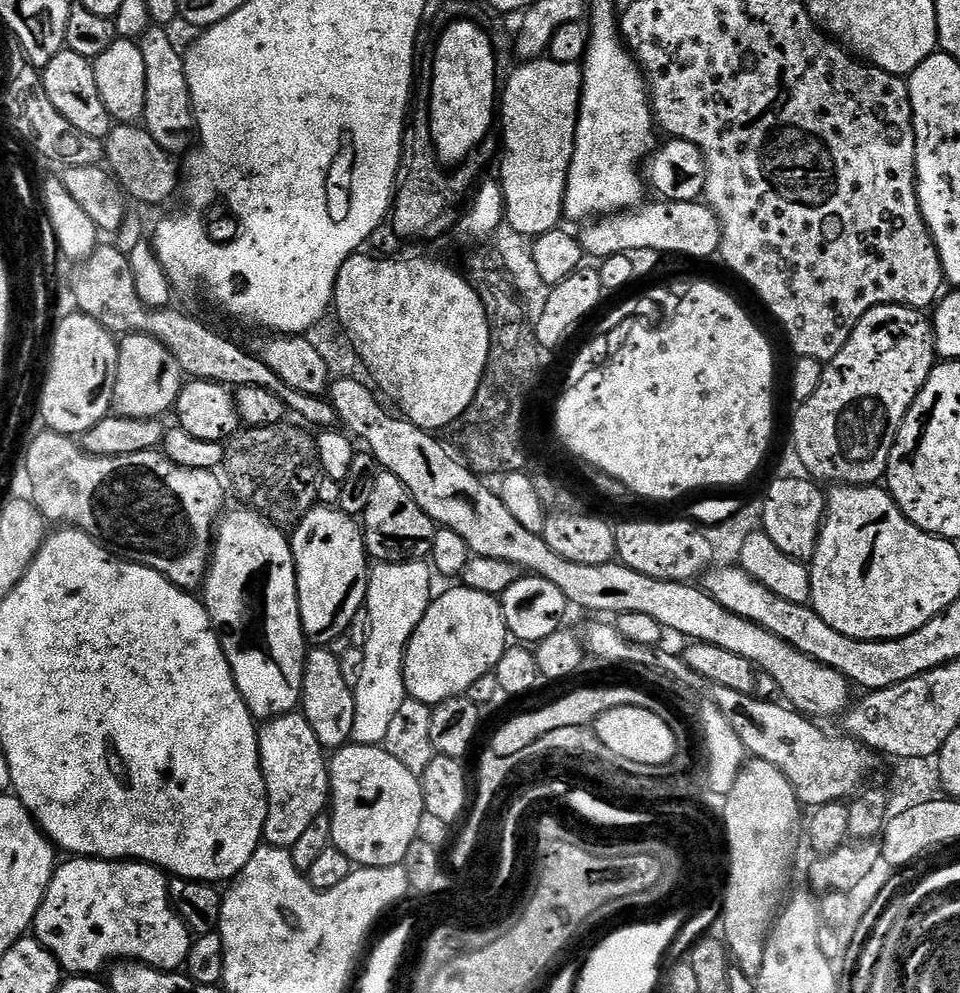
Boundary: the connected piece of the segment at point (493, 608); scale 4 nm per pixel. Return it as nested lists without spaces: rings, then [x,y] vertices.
[[[463,586],[452,588],[449,592],[442,593],[441,596],[439,593],[433,599],[432,605],[426,610],[426,614],[422,614],[422,622],[418,622],[418,630],[414,630],[414,634],[406,646],[406,654],[404,655],[404,691],[409,697],[431,706],[441,704],[443,700],[449,700],[455,696],[463,696],[470,690],[470,686],[474,686],[474,682],[478,682],[478,678],[482,678],[482,674],[493,671],[498,666],[502,654],[508,647],[510,647],[510,633],[506,626],[506,618],[502,614],[502,606],[497,597],[482,594],[482,590],[470,590]]]

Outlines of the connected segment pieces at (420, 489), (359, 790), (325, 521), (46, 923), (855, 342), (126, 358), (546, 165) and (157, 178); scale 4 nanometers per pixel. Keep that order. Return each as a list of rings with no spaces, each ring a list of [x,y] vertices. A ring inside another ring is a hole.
[[[336,378],[331,381],[330,399],[340,424],[357,441],[360,439],[364,443],[361,445],[371,452],[383,471],[394,474],[394,478],[404,483],[414,502],[422,506],[433,522],[461,536],[472,556],[502,558],[502,562],[514,562],[525,573],[546,578],[546,582],[554,582],[573,609],[612,612],[613,617],[647,614],[660,624],[661,629],[668,631],[669,628],[680,636],[688,636],[684,638],[689,641],[701,640],[722,646],[722,650],[730,650],[730,654],[738,654],[756,665],[759,671],[770,674],[770,678],[778,682],[781,697],[796,711],[803,712],[805,717],[839,717],[849,707],[850,684],[842,674],[794,650],[782,642],[782,638],[770,634],[764,628],[738,618],[738,614],[730,614],[730,610],[718,606],[718,602],[714,602],[714,598],[710,598],[703,587],[682,580],[650,578],[619,562],[582,566],[570,562],[570,558],[562,558],[562,554],[554,554],[554,550],[546,546],[543,535],[526,530],[510,514],[499,495],[493,489],[491,492],[484,485],[487,483],[461,464],[441,441],[440,445],[433,433],[425,432],[399,415],[388,416],[387,410],[380,406],[365,386],[361,380]]]
[[[349,742],[345,744],[344,747],[335,749],[330,756],[330,817],[332,819],[331,843],[338,850],[342,850],[342,854],[346,854],[346,858],[350,858],[353,865],[362,868],[373,868],[374,866],[394,866],[395,864],[403,864],[410,844],[421,835],[420,823],[426,820],[421,777],[411,773],[406,766],[398,762],[398,759],[392,758],[383,746],[374,744],[353,744]]]
[[[316,506],[301,518],[291,533],[290,543],[296,563],[296,593],[300,617],[304,627],[304,639],[316,646],[328,646],[352,624],[356,615],[361,615],[368,599],[368,573],[370,557],[364,550],[364,534],[361,525],[336,506]]]
[[[68,858],[65,860],[68,861],[65,864],[63,861],[57,867],[56,873],[52,875],[52,881],[42,898],[42,906],[34,921],[34,939],[56,957],[56,961],[60,963],[60,967],[65,973],[74,976],[96,976],[103,973],[113,962],[148,964],[151,968],[157,968],[163,972],[178,972],[187,965],[194,937],[182,922],[182,918],[172,911],[172,903],[168,897],[169,877],[161,869],[152,864],[142,864],[131,860],[102,860],[99,858]]]
[[[883,304],[870,310],[858,322],[858,326],[854,326],[846,346],[838,350],[833,360],[827,361],[818,390],[814,390],[809,400],[797,407],[800,409],[792,420],[792,444],[796,447],[801,466],[805,468],[803,471],[813,481],[829,480],[832,486],[879,485],[885,479],[890,450],[898,430],[937,363],[932,322],[921,309],[907,308],[901,304]]]
[[[143,334],[125,336],[119,345],[112,399],[115,415],[135,420],[155,420],[163,417],[163,412],[171,413],[175,409],[180,388],[186,382],[186,375],[179,368],[174,355],[166,350],[166,346],[162,346],[162,342]]]
[[[541,58],[538,60],[530,60],[519,65],[512,72],[512,77],[508,80],[508,85],[502,88],[502,116],[504,112],[504,144],[502,140],[502,152],[504,148],[504,157],[500,160],[500,173],[498,179],[500,189],[504,191],[504,214],[506,224],[514,229],[518,234],[527,238],[535,238],[546,234],[550,230],[554,230],[561,223],[564,216],[564,195],[566,194],[566,182],[568,181],[568,171],[570,170],[570,162],[574,154],[574,138],[576,137],[576,123],[578,122],[578,114],[580,113],[580,87],[582,86],[582,78],[584,77],[580,64],[563,64],[562,62],[554,62],[551,58]]]
[[[121,123],[119,126],[113,127],[112,131],[109,132],[106,137],[106,143],[104,145],[104,154],[106,157],[106,167],[108,171],[116,177],[116,180],[120,183],[121,188],[124,189],[125,193],[127,193],[127,195],[131,197],[133,201],[135,201],[134,199],[136,199],[141,200],[141,202],[144,204],[164,204],[167,202],[168,199],[171,198],[172,195],[175,194],[176,164],[174,161],[172,161],[175,159],[173,159],[173,157],[169,155],[169,153],[164,152],[162,150],[162,146],[158,146],[158,142],[154,142],[154,138],[150,138],[150,134],[148,133],[148,131],[145,130],[145,128],[143,128],[143,126],[137,126],[135,123]]]

